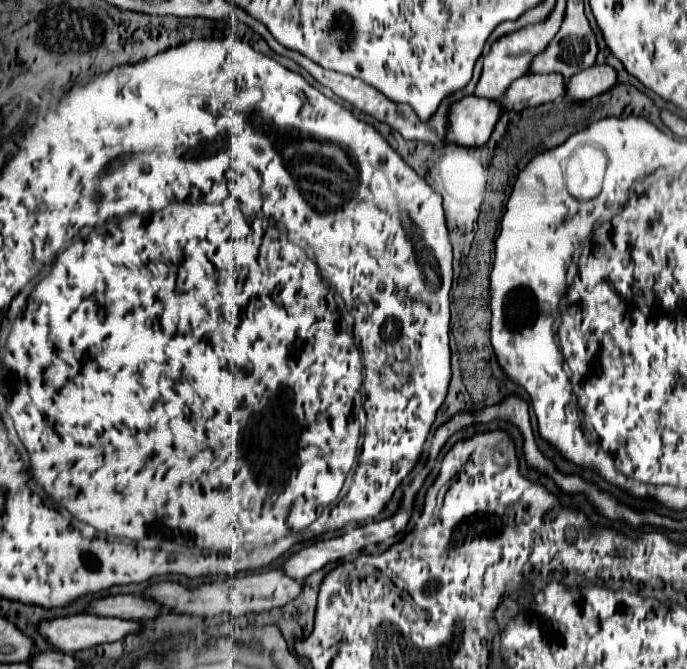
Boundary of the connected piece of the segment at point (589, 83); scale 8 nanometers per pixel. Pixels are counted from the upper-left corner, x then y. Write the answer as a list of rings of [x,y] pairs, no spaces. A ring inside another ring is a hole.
[[[608,64],[592,66],[576,76],[572,76],[566,84],[566,96],[572,100],[590,100],[616,84],[616,70],[608,68]]]

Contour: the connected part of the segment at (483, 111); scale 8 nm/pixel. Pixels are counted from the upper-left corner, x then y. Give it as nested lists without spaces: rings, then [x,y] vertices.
[[[466,96],[450,108],[448,142],[462,146],[484,146],[502,116],[498,100]]]

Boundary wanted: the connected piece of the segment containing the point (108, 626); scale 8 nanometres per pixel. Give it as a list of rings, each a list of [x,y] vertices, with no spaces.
[[[78,614],[70,618],[54,618],[40,624],[40,634],[48,638],[62,652],[76,652],[92,648],[104,642],[122,640],[128,634],[138,634],[142,630],[140,620],[124,618],[102,618],[94,614]]]

